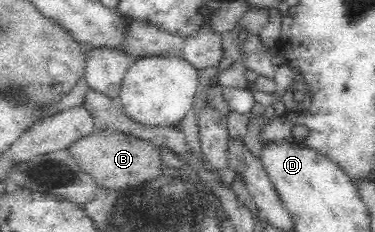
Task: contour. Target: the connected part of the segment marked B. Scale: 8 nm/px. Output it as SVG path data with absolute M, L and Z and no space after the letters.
M97 127L90 135L77 139L64 150L98 187L120 189L136 186L151 177L160 175L158 171L161 163L154 144L120 128Z

